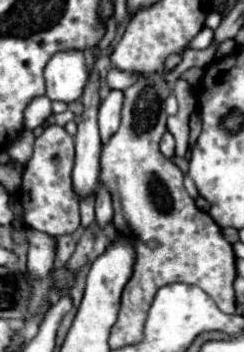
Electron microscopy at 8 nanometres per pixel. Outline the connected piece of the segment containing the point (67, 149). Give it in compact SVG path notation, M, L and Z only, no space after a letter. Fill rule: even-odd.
M49 125L37 139L33 147L33 155L25 165L23 183L19 201L25 209L25 225L53 237L73 233L79 227L79 197L73 189L71 171L73 171L75 147L73 137L59 125Z

